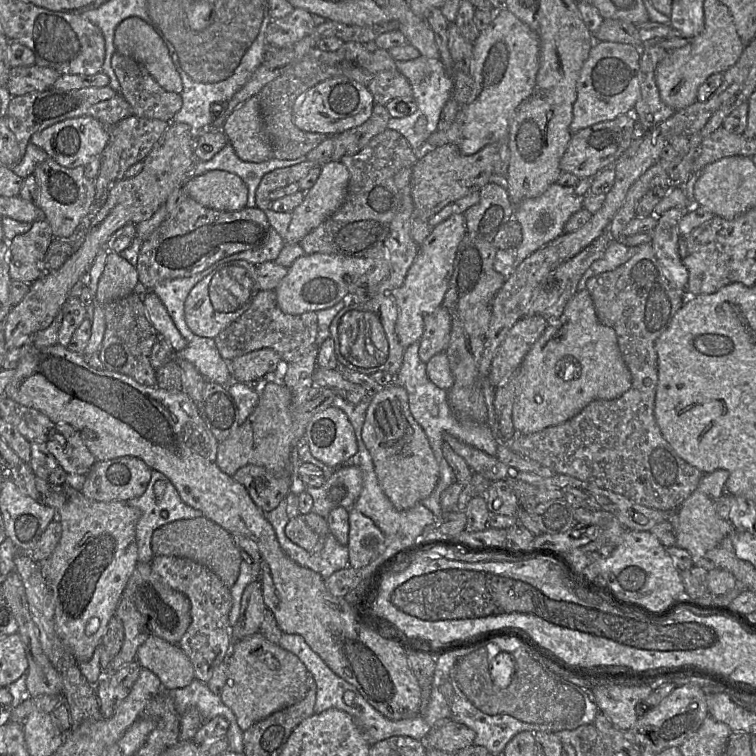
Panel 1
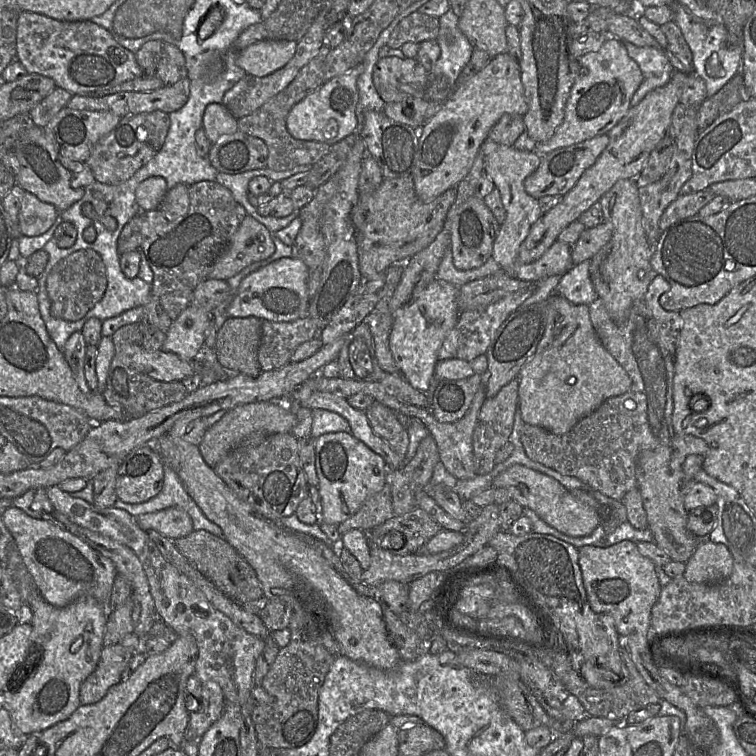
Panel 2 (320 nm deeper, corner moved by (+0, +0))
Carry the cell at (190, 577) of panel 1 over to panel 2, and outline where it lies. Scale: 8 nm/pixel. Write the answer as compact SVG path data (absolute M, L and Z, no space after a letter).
M214 681L202 683L200 708L190 713L189 733L191 738L199 740L222 716L225 698L222 688Z

